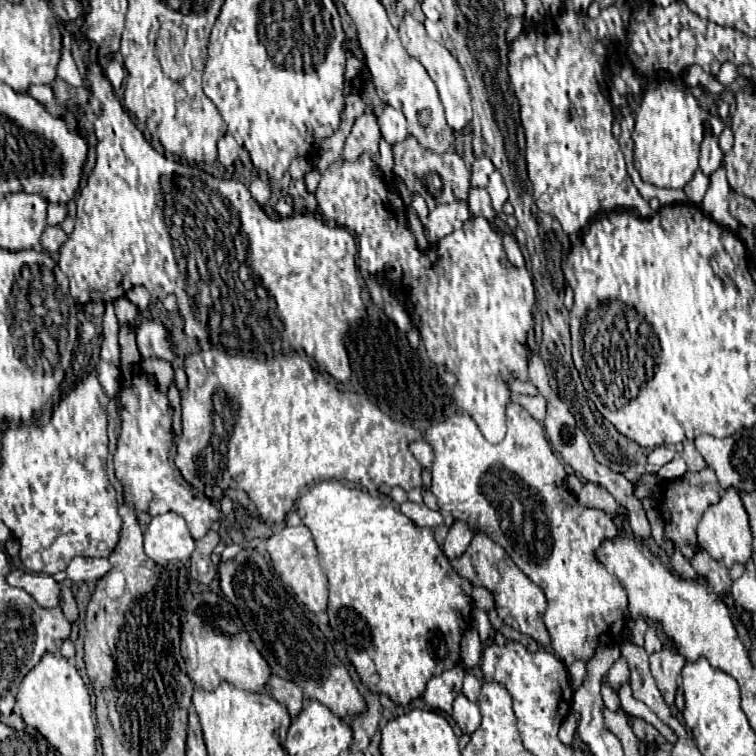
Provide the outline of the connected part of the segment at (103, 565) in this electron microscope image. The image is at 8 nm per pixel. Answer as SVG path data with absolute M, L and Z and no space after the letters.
M75 558L65 568L67 578L71 582L97 582L111 570L111 564L107 558Z

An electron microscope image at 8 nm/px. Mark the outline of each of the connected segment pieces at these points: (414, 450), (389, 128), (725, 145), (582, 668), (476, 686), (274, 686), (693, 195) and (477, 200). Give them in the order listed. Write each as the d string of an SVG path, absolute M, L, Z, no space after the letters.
M419 440L419 442L411 442L411 454L421 462L423 468L431 468L433 464L433 450L431 446L425 442L425 440Z
M385 106L383 114L379 116L379 126L381 126L381 136L389 142L389 144L397 144L403 142L409 134L407 134L407 122L401 110L395 110L391 106Z
M725 126L725 130L719 134L719 148L723 154L729 154L733 146L733 132L729 130L729 126Z
M579 660L579 664L571 664L569 668L569 680L573 688L579 688L579 684L583 684L587 676L587 660Z
M467 672L465 678L463 678L463 694L465 694L471 702L477 702L479 692L481 692L481 680L479 680L475 674Z
M275 674L271 675L271 678L267 680L265 684L265 693L275 698L277 702L281 702L283 706L287 706L291 718L295 718L299 712L301 712L301 704L303 704L303 692L297 684L293 682L287 682Z
M697 170L695 176L691 178L691 182L685 184L683 192L687 194L687 198L689 198L693 204L699 206L701 200L703 200L703 194L705 194L705 190L707 190L707 184L709 184L709 178L707 178L701 170Z
M471 188L467 202L473 216L483 216L487 220L497 216L493 206L491 206L491 198L489 198L485 188Z

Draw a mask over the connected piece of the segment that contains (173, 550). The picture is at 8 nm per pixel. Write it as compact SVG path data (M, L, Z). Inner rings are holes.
M175 512L155 516L145 530L145 554L155 562L189 560L193 550L195 542L189 528Z

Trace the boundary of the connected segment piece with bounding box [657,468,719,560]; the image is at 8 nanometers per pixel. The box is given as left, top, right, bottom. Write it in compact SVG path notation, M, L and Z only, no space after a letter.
M703 468L699 472L687 472L679 480L665 482L661 486L661 496L657 498L657 510L663 518L665 524L665 536L673 542L675 550L681 550L681 554L691 560L695 554L697 536L695 536L695 526L701 520L701 514L707 510L707 506L719 502L719 490L717 490L717 476L711 468Z

